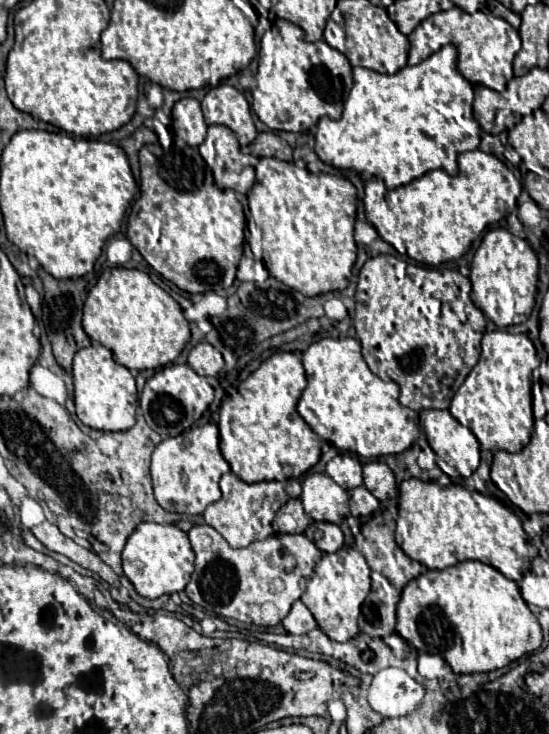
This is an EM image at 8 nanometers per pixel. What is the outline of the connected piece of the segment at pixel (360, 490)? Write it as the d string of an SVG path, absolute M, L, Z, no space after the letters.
M364 485L350 491L349 508L352 516L370 515L378 509L378 503L380 501Z

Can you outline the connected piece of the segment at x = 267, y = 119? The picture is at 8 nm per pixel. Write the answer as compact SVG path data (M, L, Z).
M278 19L262 37L258 51L256 87L252 89L252 109L272 131L308 131L320 117L340 119L344 101L352 89L352 67L348 59L326 41L308 43L304 31Z

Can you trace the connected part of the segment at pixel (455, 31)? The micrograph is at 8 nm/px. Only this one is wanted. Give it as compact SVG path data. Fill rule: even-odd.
M458 7L450 11L440 11L425 19L424 23L420 23L408 35L408 41L410 43L408 65L418 65L420 61L428 59L434 51L438 51L446 44L456 45L460 73L470 83L484 85L494 91L506 89L506 83L512 79L514 55L520 51L520 35L508 21L494 15L486 15L482 11L470 15Z

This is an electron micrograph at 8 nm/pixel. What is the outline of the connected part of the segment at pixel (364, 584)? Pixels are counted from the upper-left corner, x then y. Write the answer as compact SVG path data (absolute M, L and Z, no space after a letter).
M342 547L336 553L324 553L308 579L300 601L312 611L318 627L334 641L348 641L358 633L360 605L370 591L370 567L362 553L352 547Z

